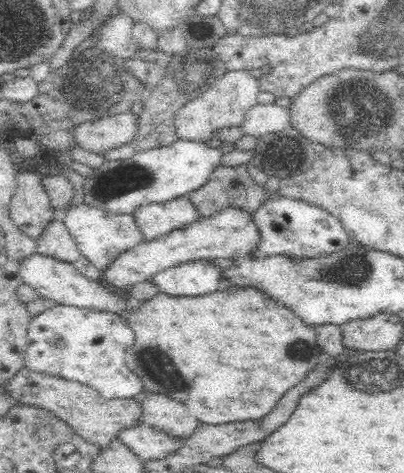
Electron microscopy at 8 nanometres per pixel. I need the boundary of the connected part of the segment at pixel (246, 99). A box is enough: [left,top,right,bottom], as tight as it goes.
[172,71,259,142]

